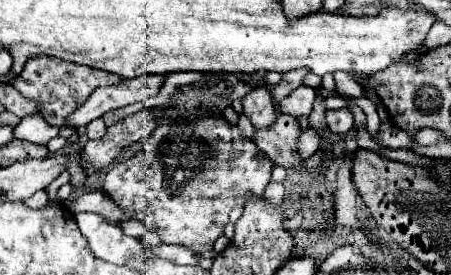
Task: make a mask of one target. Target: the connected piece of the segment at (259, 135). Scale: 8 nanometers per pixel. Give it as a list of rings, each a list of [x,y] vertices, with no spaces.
[[[279,114],[277,120],[267,128],[255,128],[253,142],[263,150],[275,164],[283,168],[293,168],[301,164],[301,158],[293,152],[299,138],[297,118],[289,114]]]

